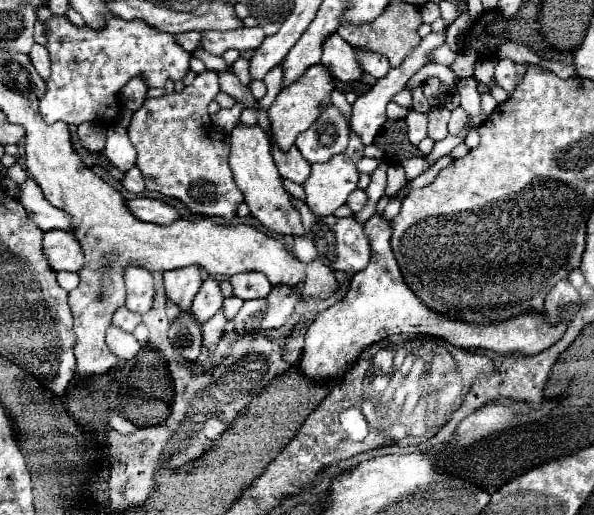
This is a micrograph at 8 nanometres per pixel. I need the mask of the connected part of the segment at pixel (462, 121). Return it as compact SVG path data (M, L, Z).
M456 107L456 109L452 111L452 115L450 115L448 131L450 131L452 135L456 135L456 133L460 133L464 127L466 127L466 111L464 111L462 107Z

